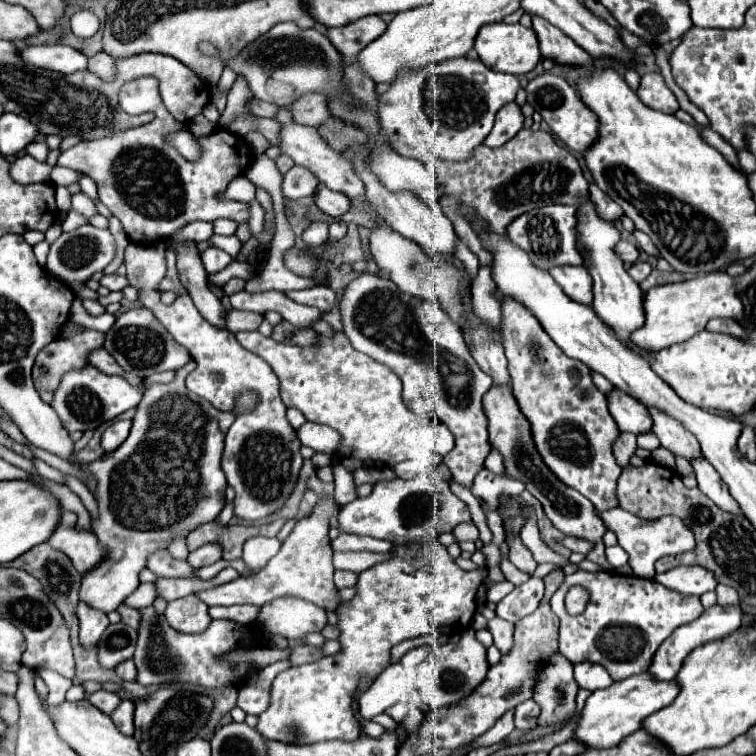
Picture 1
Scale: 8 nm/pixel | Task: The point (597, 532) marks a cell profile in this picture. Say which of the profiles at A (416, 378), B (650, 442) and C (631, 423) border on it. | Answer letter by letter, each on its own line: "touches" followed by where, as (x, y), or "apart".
A: touches (486, 417)
B: apart
C: apart

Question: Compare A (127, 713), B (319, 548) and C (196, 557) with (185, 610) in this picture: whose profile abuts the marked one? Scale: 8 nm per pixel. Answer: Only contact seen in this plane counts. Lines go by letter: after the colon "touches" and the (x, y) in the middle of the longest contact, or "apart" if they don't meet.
A: apart
B: touches (201, 600)
C: apart

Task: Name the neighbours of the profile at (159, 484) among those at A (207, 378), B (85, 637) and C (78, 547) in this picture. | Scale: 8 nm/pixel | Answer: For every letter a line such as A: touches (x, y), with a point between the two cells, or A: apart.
A: touches (200, 395)
B: touches (92, 607)
C: touches (105, 554)

